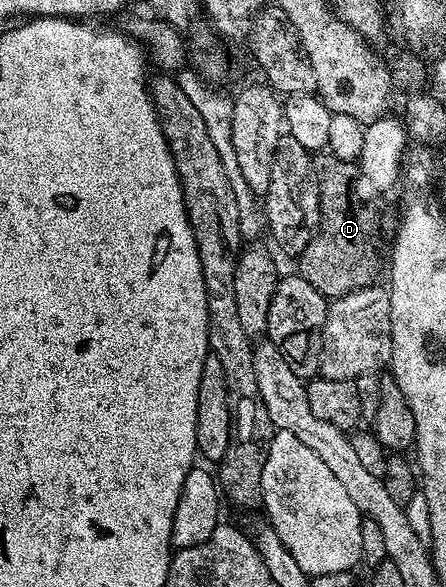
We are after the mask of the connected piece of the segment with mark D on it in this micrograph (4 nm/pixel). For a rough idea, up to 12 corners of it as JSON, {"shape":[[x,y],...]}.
{"shape":[[314,153],[321,224],[295,270],[332,300],[383,270],[358,163]]}

